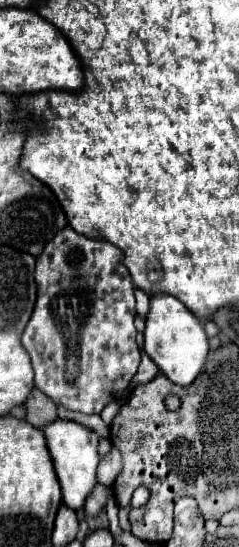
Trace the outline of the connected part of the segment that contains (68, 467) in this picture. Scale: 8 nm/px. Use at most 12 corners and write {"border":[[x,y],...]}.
{"border":[[58,420],[46,434],[64,504],[84,508],[98,484],[98,440]]}

